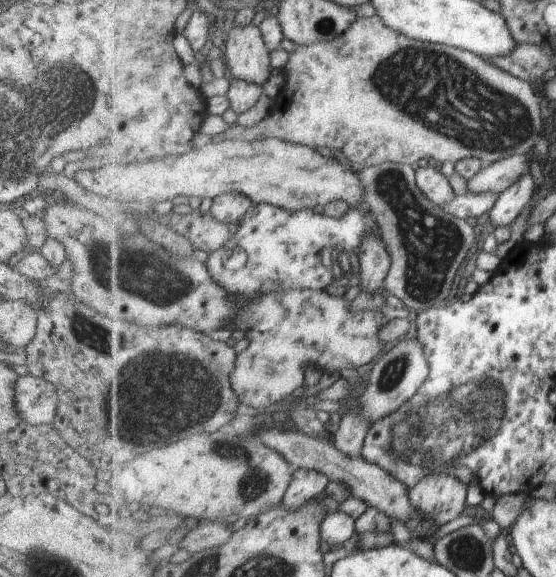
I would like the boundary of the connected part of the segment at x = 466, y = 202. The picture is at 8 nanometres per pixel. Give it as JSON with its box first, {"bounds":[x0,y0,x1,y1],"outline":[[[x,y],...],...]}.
{"bounds":[441,192,500,219],"outline":[[[467,192],[463,196],[456,196],[449,204],[441,205],[448,213],[459,219],[469,218],[474,214],[481,216],[489,212],[500,197],[496,192],[475,193]]]}

